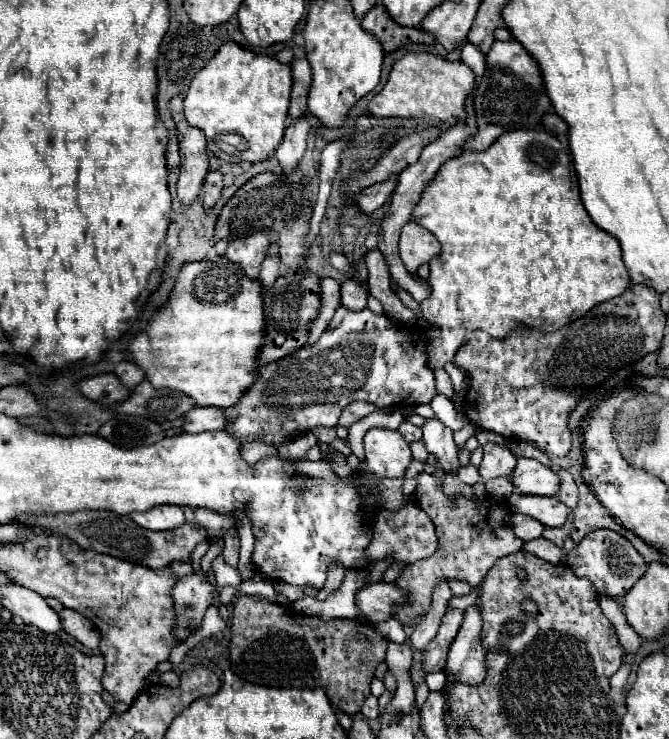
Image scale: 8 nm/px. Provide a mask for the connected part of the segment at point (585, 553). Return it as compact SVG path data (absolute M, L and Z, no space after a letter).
M614 530L590 532L566 556L568 556L566 562L576 576L588 578L594 584L598 594L608 594L612 598L624 596L634 586L634 582L646 572L646 564L644 564L642 556L636 552L636 548Z

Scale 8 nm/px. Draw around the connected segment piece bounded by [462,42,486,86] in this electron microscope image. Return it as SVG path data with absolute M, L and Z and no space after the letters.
M466 42L464 46L462 46L462 62L468 66L468 68L472 68L472 72L474 72L474 76L476 76L476 86L480 84L480 80L482 80L482 74L484 74L484 70L486 70L486 54L480 50L476 50L476 46L472 44L472 42Z

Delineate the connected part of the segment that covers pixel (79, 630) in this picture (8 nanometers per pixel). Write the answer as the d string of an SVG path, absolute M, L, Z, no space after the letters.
M64 608L62 612L62 624L64 630L74 636L78 642L82 642L86 648L97 649L100 644L100 634L96 634L96 626L92 626L90 620L80 616L76 610Z

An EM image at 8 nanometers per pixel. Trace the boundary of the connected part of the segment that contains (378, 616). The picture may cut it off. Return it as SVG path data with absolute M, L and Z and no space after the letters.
M386 582L368 584L356 592L356 608L362 616L372 622L384 622L390 618L390 608L394 602L404 602L406 596L394 586Z

